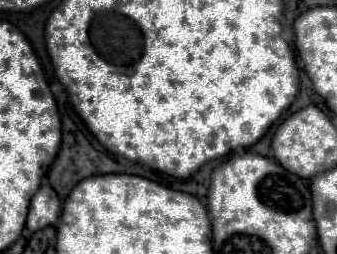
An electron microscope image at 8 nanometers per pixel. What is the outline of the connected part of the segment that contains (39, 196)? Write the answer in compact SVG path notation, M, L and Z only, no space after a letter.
M44 183L38 189L38 193L32 197L26 229L38 231L48 225L54 225L58 219L58 213L60 213L60 199L58 199L56 191L48 183Z

